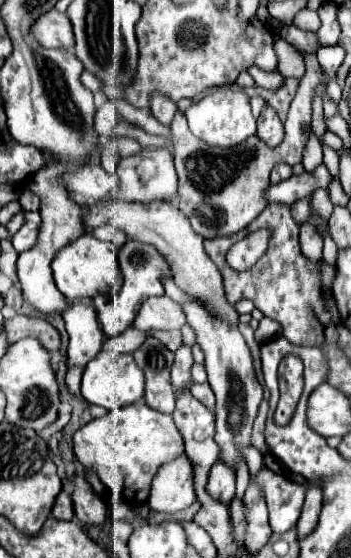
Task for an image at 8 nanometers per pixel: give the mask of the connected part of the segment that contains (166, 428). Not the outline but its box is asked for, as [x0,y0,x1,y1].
[73,400,183,504]

